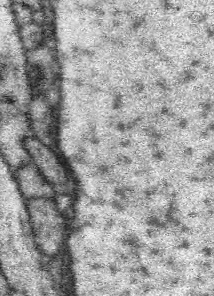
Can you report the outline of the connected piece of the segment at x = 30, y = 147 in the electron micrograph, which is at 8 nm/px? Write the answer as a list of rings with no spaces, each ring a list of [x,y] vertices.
[[[27,135],[24,139],[25,149],[30,153],[30,159],[41,175],[51,185],[63,185],[67,181],[65,167],[59,157],[51,150],[50,143]]]

